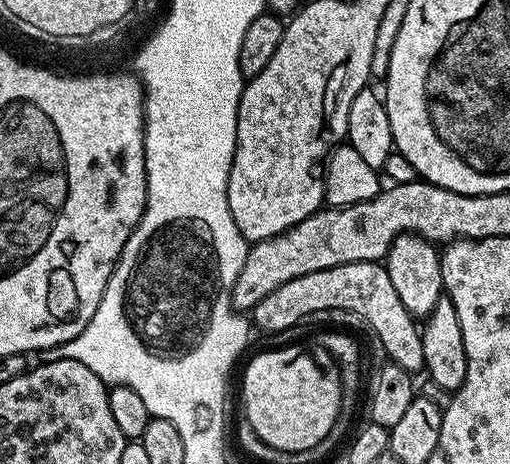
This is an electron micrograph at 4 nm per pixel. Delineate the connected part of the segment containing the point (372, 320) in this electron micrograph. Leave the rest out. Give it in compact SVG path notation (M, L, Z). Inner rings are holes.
M380 262L348 263L335 265L335 269L319 269L319 273L307 273L307 277L295 277L295 281L287 281L287 285L279 285L275 293L267 293L259 305L255 305L251 312L251 319L265 331L285 331L305 320L309 313L316 313L321 309L343 309L350 313L357 313L369 331L377 334L383 350L389 354L388 358L397 363L402 369L410 373L417 373L425 366L423 361L423 341L421 327L418 320L399 301L399 293L395 293L395 285L391 285L391 277L387 269Z

